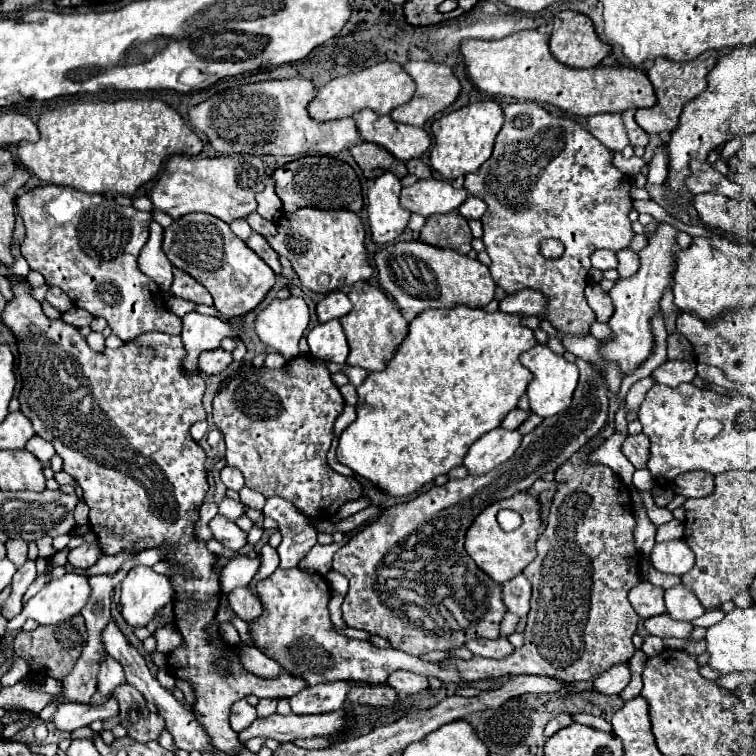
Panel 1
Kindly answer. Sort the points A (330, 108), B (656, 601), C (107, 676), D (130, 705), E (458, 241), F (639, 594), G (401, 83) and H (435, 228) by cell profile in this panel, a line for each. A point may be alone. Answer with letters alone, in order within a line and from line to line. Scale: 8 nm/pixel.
A G
B F
C
D
E H

